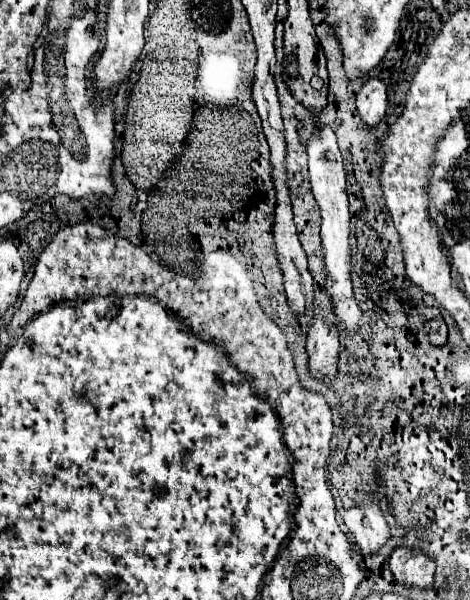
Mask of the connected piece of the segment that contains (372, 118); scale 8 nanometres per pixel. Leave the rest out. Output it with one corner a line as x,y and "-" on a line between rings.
369,78
357,94
357,112
367,126
381,122
387,110
387,86
379,78

